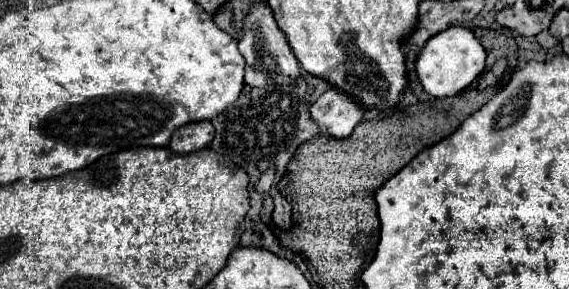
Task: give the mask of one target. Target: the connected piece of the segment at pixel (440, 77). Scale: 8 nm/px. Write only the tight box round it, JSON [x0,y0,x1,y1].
[416,25,486,97]

